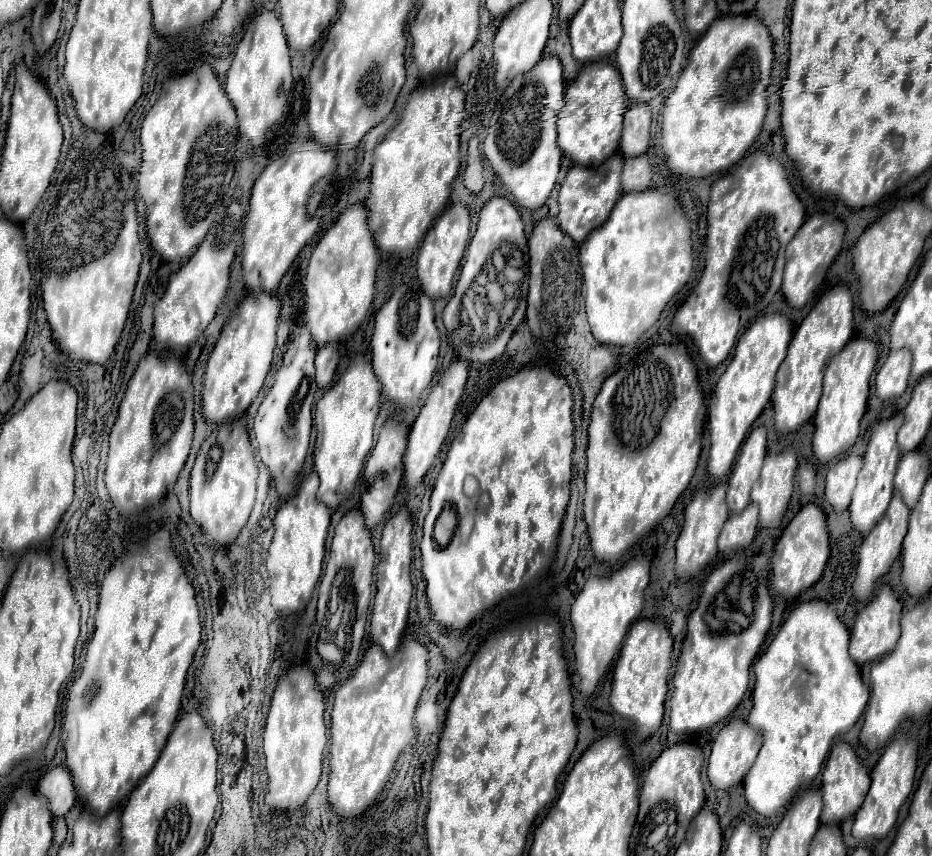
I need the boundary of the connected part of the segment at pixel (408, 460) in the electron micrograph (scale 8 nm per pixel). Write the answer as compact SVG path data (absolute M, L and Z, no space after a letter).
M458 357L450 363L450 367L442 375L440 383L430 391L426 405L418 413L418 417L412 425L410 437L408 437L408 447L406 447L406 453L404 453L404 483L406 483L406 487L416 487L424 479L424 475L428 473L434 457L440 453L440 447L446 441L446 435L450 431L456 405L458 405L458 401L464 393L466 377L468 377L468 363Z

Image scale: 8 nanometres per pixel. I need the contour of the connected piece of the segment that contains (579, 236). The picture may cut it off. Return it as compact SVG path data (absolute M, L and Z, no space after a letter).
M614 155L596 169L586 169L586 167L576 165L568 171L568 175L560 187L560 195L558 195L558 205L560 205L558 225L576 243L584 241L590 231L594 231L598 225L602 225L606 221L606 217L610 215L618 197L622 195L620 181L618 181L620 171L622 171L622 161L624 161L622 155Z

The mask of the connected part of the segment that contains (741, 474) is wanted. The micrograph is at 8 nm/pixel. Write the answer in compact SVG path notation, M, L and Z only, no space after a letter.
M760 425L752 429L734 463L726 493L730 513L740 513L750 503L750 489L760 477L764 457L766 457L766 429Z

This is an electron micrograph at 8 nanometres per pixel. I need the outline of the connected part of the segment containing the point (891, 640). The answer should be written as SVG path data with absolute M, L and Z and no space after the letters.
M884 585L874 593L872 601L858 613L854 629L852 629L852 637L850 637L850 657L858 665L876 661L884 657L886 653L890 653L890 649L894 649L898 641L898 633L900 633L900 611L902 611L900 601L892 593L892 589Z

